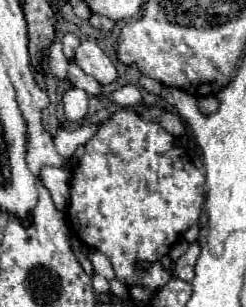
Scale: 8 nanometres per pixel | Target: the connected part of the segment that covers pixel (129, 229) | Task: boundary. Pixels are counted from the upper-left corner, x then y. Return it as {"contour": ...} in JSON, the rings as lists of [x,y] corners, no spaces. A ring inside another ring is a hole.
{"contour":[[[119,108],[111,114],[111,118],[107,122],[103,122],[97,130],[97,134],[85,144],[85,154],[83,158],[79,160],[77,168],[73,170],[73,178],[71,178],[71,202],[69,202],[69,210],[67,210],[67,216],[69,216],[69,222],[73,226],[73,230],[77,232],[77,236],[81,238],[81,242],[85,242],[87,246],[91,248],[97,248],[99,252],[103,252],[111,264],[113,264],[113,270],[115,270],[115,276],[117,280],[121,280],[123,284],[127,286],[143,286],[147,290],[159,290],[161,286],[165,286],[165,282],[169,282],[169,278],[173,278],[171,270],[163,268],[161,264],[161,258],[171,250],[171,246],[183,238],[183,234],[187,232],[189,226],[193,224],[199,224],[201,220],[201,204],[203,204],[203,190],[205,188],[205,174],[196,168],[194,164],[185,156],[185,150],[181,148],[179,144],[179,138],[173,138],[173,134],[169,134],[165,128],[161,128],[159,122],[145,122],[141,120],[141,116],[133,110],[127,110],[127,108]],[[137,260],[149,260],[153,266],[149,270],[139,270],[135,266]]]}

